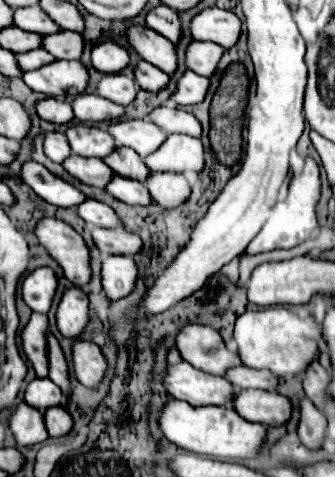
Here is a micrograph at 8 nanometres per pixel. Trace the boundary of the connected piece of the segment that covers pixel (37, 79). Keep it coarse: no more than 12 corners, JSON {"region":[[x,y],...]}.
{"region":[[53,61],[23,73],[49,97],[79,95],[87,85],[81,61]]}

